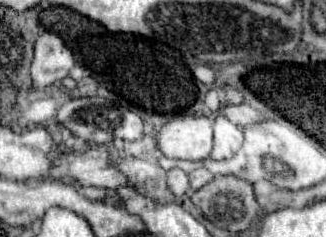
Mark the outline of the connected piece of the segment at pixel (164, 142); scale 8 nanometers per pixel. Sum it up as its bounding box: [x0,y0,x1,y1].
[157,117,213,161]

